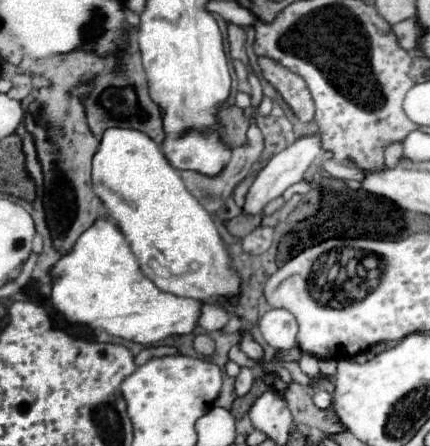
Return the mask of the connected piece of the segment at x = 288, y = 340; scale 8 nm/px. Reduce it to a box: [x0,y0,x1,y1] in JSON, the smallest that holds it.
[258,309,298,351]

